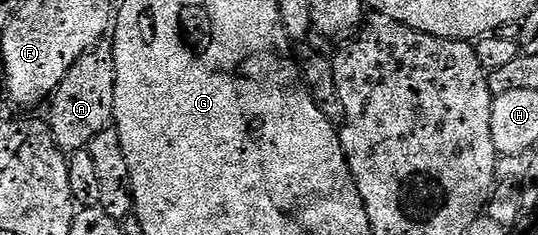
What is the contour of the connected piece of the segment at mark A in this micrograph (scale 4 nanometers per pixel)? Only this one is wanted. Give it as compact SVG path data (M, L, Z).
M98 44L88 50L70 68L56 94L52 95L53 107L49 110L49 130L57 141L54 142L56 149L62 152L84 151L89 141L99 136L99 132L110 129L115 104L115 88L113 87L115 72L112 68L115 50L112 45L105 45Z

